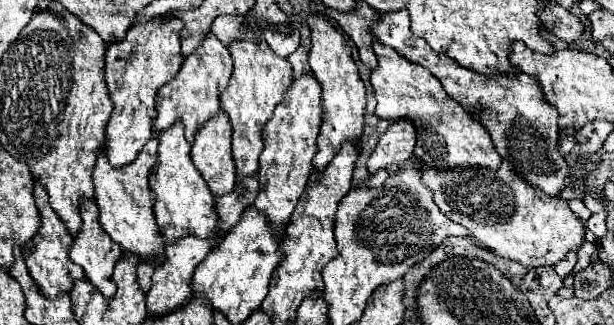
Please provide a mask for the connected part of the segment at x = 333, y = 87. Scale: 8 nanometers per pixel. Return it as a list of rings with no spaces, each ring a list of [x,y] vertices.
[[[308,18],[312,30],[312,48],[310,48],[310,68],[316,80],[322,86],[322,108],[326,108],[322,130],[318,136],[318,152],[312,160],[314,172],[326,170],[332,158],[338,154],[344,140],[358,142],[364,134],[364,114],[366,114],[366,88],[358,76],[358,68],[352,60],[350,46],[342,32],[338,32],[326,18]]]

